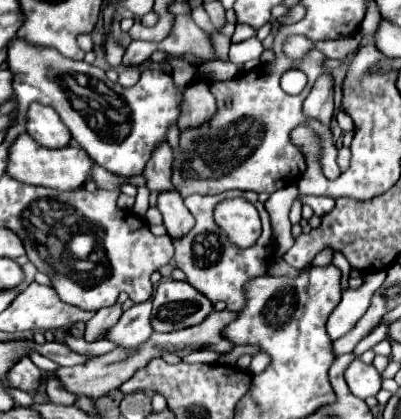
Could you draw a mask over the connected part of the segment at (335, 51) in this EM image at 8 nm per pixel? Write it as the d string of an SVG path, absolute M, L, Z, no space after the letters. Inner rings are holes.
M360 31L352 33L352 37L344 37L344 41L322 41L318 49L328 57L328 59L344 59L352 55L360 47Z

